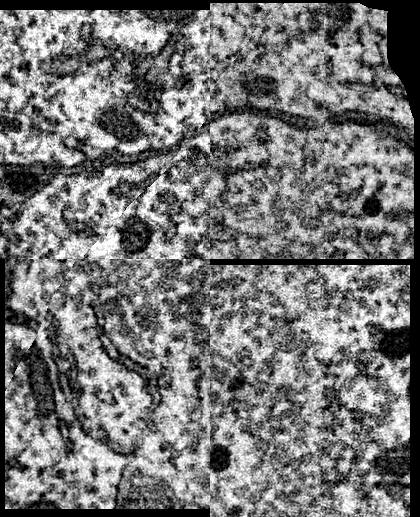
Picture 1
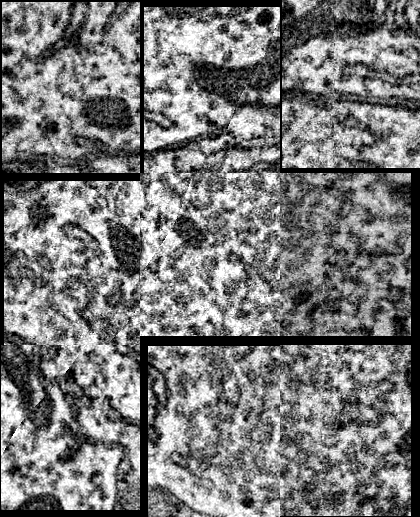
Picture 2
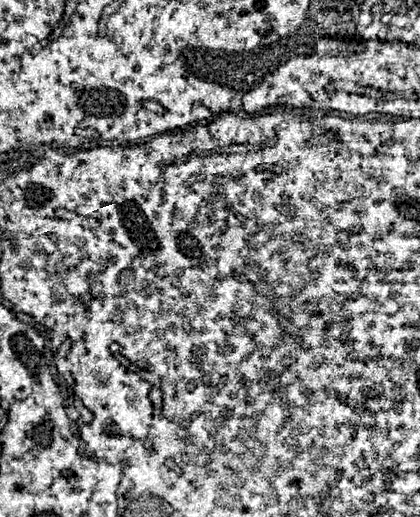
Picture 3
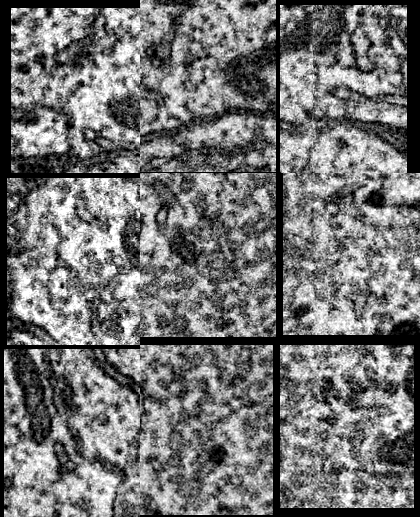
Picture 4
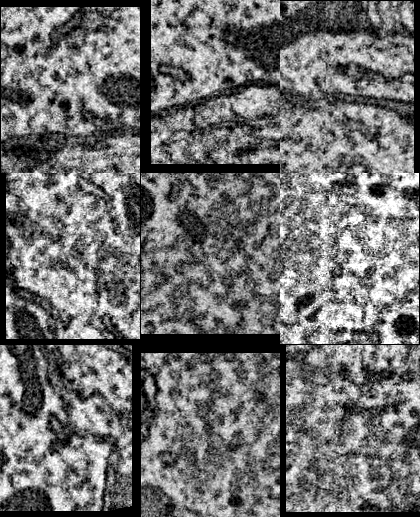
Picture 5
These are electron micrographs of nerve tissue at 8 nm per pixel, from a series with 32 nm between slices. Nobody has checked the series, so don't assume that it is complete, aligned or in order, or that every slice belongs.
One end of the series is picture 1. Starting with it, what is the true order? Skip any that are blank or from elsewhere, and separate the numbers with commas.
1, 4, 5, 2, 3

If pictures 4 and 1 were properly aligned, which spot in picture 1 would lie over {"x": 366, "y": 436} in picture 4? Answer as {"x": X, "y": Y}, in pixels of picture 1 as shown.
{"x": 367, "y": 444}

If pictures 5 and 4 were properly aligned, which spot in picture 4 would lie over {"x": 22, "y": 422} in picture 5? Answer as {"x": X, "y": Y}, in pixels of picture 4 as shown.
{"x": 30, "y": 452}

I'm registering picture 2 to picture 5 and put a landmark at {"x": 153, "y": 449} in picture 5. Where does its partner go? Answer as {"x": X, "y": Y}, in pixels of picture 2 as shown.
{"x": 162, "y": 450}

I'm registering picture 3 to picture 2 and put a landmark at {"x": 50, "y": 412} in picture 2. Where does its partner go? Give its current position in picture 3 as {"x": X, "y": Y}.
{"x": 51, "y": 427}

